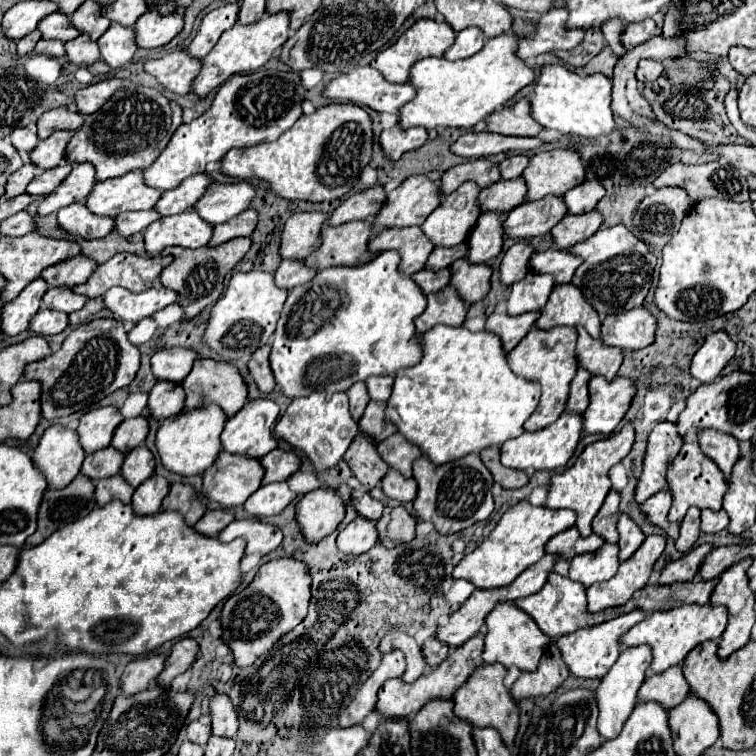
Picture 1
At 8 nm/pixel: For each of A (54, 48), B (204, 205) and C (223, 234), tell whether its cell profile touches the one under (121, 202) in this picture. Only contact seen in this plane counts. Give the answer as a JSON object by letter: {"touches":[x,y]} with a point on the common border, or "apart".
{"A":"apart","B":"apart","C":"apart"}

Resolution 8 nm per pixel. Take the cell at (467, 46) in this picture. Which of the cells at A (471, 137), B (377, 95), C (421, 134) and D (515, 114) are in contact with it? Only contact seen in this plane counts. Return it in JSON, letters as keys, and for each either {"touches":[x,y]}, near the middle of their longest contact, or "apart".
{"A":"apart","B":"apart","C":"apart","D":"apart"}

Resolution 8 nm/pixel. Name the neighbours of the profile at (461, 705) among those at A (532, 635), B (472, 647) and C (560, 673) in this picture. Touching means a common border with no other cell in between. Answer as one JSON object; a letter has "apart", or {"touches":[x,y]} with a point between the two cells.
{"A":{"touches":[496,662]},"B":{"touches":[465,680]},"C":{"touches":[512,697]}}

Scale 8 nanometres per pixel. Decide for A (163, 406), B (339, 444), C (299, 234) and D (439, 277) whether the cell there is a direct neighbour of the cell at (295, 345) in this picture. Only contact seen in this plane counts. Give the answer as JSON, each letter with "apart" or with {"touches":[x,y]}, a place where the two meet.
{"A":"apart","B":{"touches":[319,391]},"C":"apart","D":{"touches":[418,286]}}

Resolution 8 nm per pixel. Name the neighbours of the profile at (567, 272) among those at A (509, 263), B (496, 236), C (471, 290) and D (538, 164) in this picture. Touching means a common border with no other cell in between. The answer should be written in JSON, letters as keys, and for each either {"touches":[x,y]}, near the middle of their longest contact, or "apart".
{"A":{"touches":[529,261]},"B":"apart","C":"apart","D":"apart"}

